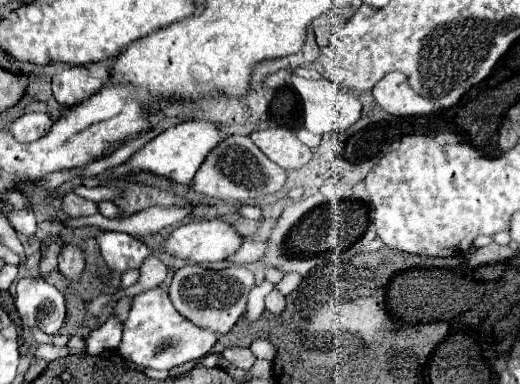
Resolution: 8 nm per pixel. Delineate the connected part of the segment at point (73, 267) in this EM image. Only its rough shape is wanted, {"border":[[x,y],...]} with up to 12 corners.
{"border":[[67,244],[59,256],[59,272],[69,282],[81,282],[83,252]]}

